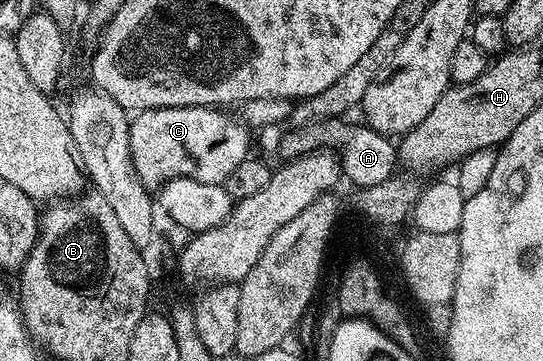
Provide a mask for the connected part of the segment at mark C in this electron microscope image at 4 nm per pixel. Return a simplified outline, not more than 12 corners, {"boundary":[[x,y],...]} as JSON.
{"boundary":[[213,107],[129,123],[144,187],[226,184],[249,157],[246,123]]}

